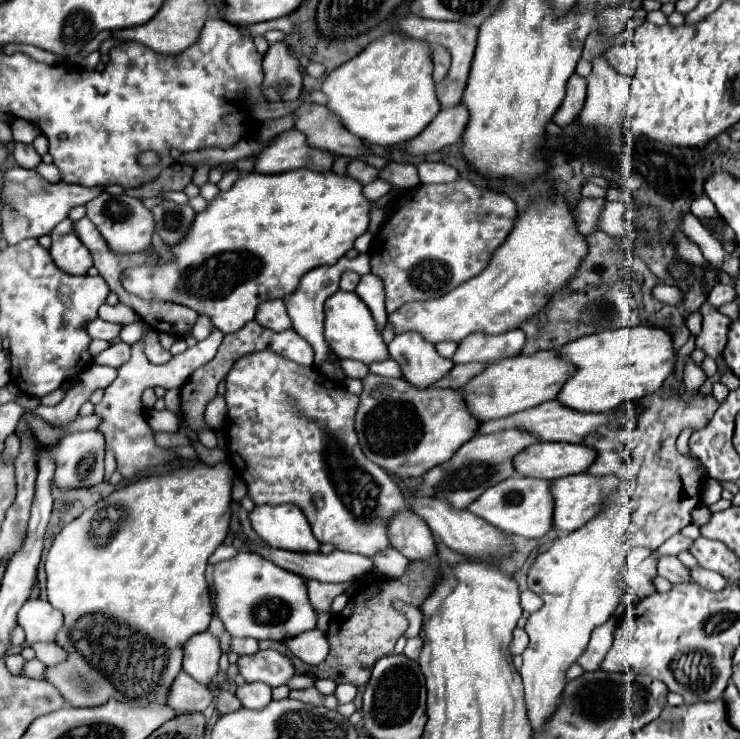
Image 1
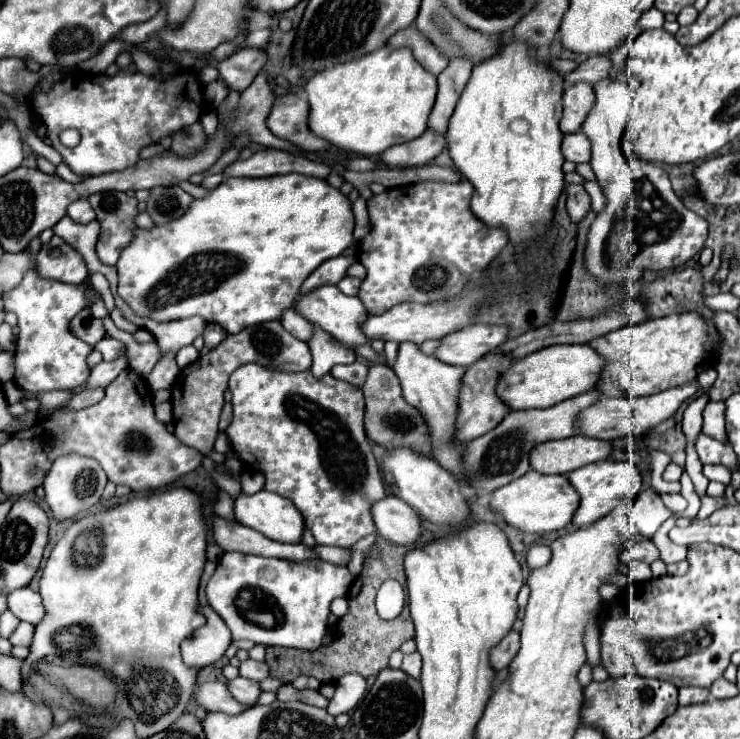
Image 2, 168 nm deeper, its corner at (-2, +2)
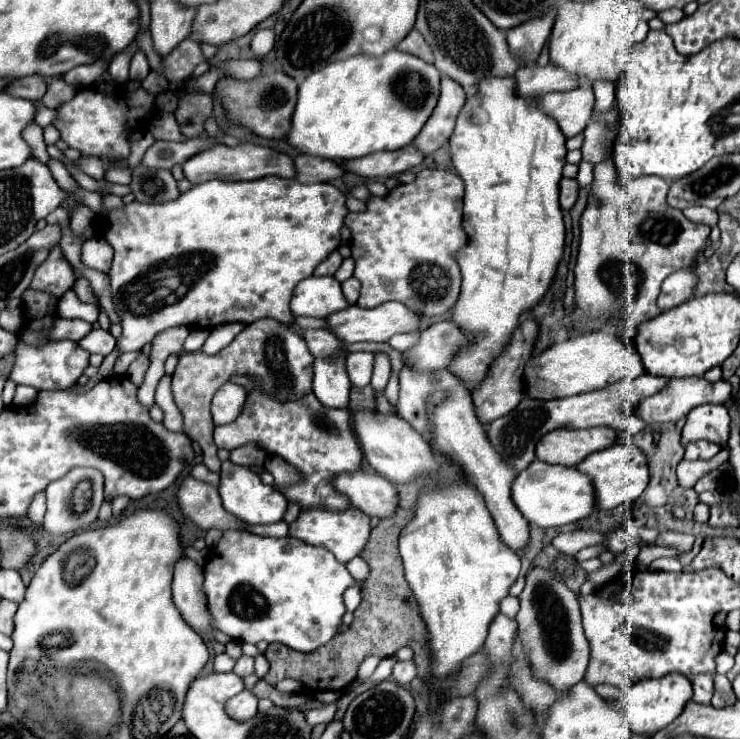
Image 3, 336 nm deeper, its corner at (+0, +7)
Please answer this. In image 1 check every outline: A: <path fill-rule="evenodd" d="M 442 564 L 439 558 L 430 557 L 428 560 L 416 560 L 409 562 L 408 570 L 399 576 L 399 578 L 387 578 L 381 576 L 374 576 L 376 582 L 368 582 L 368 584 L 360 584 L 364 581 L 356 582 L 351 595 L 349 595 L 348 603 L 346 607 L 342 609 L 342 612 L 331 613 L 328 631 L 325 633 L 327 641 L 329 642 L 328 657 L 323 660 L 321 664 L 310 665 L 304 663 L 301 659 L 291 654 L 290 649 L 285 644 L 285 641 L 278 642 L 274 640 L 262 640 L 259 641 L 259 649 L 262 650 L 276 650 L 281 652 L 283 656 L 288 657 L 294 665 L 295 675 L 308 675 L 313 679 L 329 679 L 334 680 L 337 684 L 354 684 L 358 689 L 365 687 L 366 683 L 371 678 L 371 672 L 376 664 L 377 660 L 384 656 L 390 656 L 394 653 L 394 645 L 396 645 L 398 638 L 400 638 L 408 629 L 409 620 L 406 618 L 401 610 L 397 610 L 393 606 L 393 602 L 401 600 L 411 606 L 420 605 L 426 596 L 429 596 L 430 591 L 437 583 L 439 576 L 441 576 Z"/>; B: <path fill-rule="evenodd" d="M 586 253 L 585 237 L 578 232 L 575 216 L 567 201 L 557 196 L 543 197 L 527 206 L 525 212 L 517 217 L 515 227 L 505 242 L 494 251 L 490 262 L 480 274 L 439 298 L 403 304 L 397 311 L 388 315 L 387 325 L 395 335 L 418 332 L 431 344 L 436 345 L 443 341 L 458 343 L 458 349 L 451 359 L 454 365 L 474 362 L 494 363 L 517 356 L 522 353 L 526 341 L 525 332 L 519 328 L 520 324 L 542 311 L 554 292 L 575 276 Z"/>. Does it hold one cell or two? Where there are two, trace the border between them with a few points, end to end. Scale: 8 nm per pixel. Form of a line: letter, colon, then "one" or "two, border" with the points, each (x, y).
A: one
B: two, border (518, 328), (513, 327), (496, 334), (474, 332), (458, 343)

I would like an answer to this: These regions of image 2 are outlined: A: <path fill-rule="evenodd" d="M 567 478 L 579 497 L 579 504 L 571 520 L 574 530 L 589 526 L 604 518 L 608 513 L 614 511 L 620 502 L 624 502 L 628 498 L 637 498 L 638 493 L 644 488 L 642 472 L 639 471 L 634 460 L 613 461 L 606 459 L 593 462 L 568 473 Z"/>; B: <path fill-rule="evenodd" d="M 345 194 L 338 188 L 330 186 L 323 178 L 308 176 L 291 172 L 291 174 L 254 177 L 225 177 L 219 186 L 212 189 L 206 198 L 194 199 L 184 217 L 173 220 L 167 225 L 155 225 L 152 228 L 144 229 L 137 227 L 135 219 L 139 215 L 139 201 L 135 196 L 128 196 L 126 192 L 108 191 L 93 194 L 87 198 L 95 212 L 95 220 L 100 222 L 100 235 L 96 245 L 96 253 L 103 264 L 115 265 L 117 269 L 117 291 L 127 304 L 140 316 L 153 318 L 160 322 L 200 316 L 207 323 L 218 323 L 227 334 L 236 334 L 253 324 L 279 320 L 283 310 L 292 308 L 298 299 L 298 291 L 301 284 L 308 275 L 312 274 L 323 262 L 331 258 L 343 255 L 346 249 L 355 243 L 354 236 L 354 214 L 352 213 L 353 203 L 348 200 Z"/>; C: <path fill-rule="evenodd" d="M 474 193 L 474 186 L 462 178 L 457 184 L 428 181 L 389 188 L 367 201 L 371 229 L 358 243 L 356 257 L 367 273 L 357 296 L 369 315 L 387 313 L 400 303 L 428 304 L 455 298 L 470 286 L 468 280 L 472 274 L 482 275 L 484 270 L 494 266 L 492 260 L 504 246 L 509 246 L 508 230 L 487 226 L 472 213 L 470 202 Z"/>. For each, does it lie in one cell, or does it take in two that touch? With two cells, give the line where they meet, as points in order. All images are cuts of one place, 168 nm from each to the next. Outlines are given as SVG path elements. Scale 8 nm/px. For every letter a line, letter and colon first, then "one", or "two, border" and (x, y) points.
A: one
B: two, border (136, 226), (133, 237), (119, 254), (115, 265)
C: one

